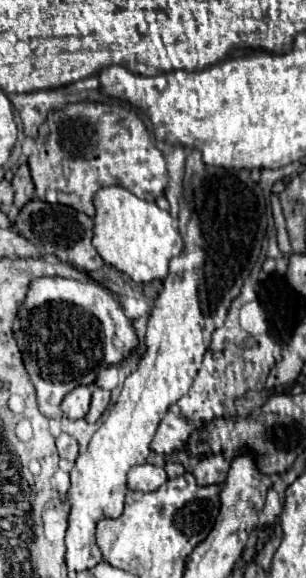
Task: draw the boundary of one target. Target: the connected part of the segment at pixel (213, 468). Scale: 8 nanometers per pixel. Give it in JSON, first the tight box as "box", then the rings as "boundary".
{"box":[192,451,230,485],"boundary":[[[220,451],[220,453],[212,453],[212,455],[202,457],[192,473],[200,485],[212,485],[212,483],[224,485],[228,469],[230,469],[230,461]]]}

